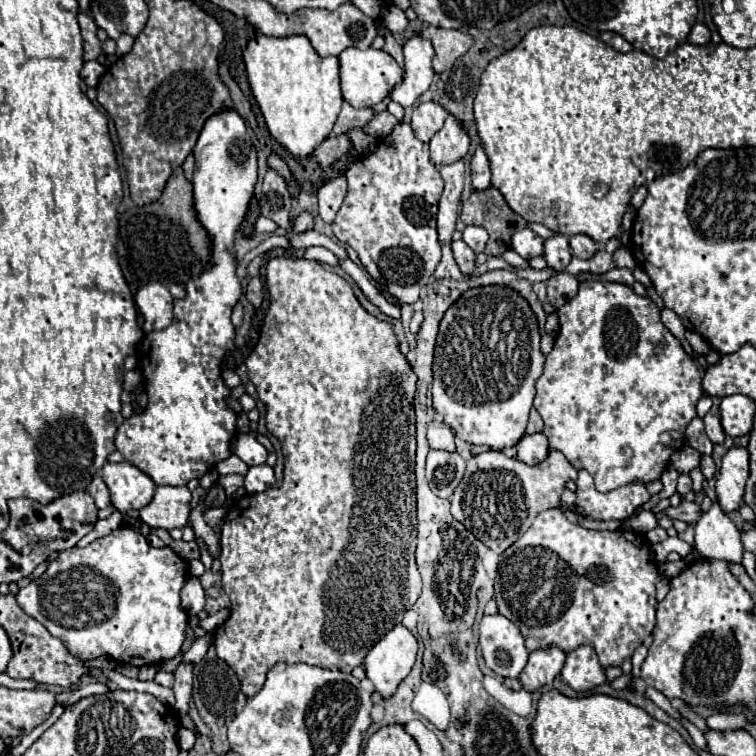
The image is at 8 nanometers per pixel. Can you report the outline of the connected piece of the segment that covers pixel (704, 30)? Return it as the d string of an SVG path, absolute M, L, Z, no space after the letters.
M696 23L688 35L688 41L694 45L706 45L710 41L710 29L702 23Z

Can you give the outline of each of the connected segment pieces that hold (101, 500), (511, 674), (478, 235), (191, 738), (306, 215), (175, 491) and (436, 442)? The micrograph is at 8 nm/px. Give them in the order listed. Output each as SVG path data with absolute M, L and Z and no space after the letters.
M96 475L96 477L92 479L92 483L88 485L88 493L92 495L92 499L94 499L94 503L96 503L98 509L110 507L110 493L108 493L108 487L106 487L106 483L102 481L100 475Z
M500 613L484 615L480 621L480 649L486 667L508 679L516 679L528 661L518 627Z
M468 225L464 229L464 241L468 243L468 247L474 251L474 253L480 253L484 251L484 245L488 241L488 233L486 229L482 227L476 227L476 225Z
M180 727L180 729L178 729L178 733L176 733L176 741L178 741L180 749L184 749L184 751L190 751L190 749L194 747L196 735L194 735L190 729L186 729L186 727Z
M304 211L304 213L300 213L300 215L294 219L294 225L292 225L292 229L294 229L296 233L310 231L312 227L314 227L314 217L312 217L312 213L310 213L310 211Z
M156 487L154 499L140 509L140 519L148 527L162 527L168 531L174 527L182 529L188 523L190 499L188 487Z
M432 421L428 425L428 443L432 449L454 451L454 433L444 421Z

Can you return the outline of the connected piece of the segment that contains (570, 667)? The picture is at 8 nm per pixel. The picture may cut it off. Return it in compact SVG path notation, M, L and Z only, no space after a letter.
M582 645L566 655L566 665L560 673L560 679L578 693L590 691L590 689L606 683L606 675L604 675L602 665L598 663L596 651L586 645Z

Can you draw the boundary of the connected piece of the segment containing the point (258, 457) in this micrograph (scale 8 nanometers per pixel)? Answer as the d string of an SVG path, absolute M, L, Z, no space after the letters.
M240 433L234 439L234 455L238 455L248 467L252 467L252 465L262 465L268 457L268 451L264 445L256 441L256 437Z

